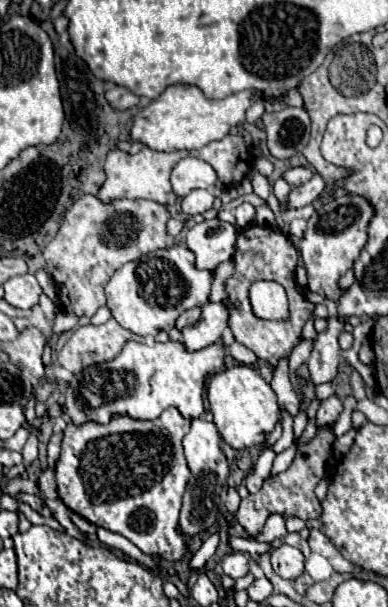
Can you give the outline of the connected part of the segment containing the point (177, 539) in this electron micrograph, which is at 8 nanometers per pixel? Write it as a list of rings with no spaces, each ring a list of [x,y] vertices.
[[[176,408],[164,410],[156,420],[150,420],[150,422],[134,420],[130,416],[114,416],[108,424],[98,424],[98,422],[88,420],[84,424],[76,426],[76,424],[68,422],[68,426],[64,430],[64,438],[62,438],[62,452],[60,452],[60,458],[56,462],[56,484],[58,484],[58,496],[60,496],[60,500],[72,512],[76,512],[82,518],[86,518],[90,524],[106,528],[106,530],[116,532],[116,534],[122,534],[124,538],[128,538],[132,544],[136,544],[142,552],[146,552],[150,556],[158,556],[158,558],[164,558],[164,560],[182,560],[184,554],[186,554],[188,538],[180,532],[178,516],[180,516],[180,506],[182,506],[182,494],[186,490],[186,482],[188,482],[188,476],[190,476],[188,464],[186,464],[186,458],[184,458],[184,450],[182,450],[182,438],[188,434],[188,428],[190,428],[190,420],[184,418]]]

